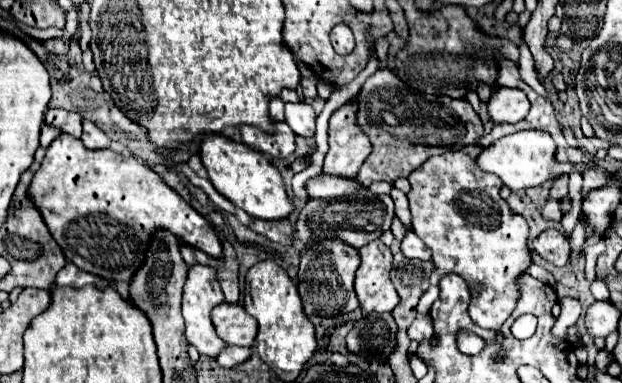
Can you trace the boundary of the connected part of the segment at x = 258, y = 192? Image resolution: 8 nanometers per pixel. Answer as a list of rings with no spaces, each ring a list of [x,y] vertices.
[[[207,135],[201,143],[201,161],[213,187],[233,205],[255,219],[287,219],[293,213],[293,203],[285,191],[285,183],[273,163],[259,151],[227,139],[225,135]]]

